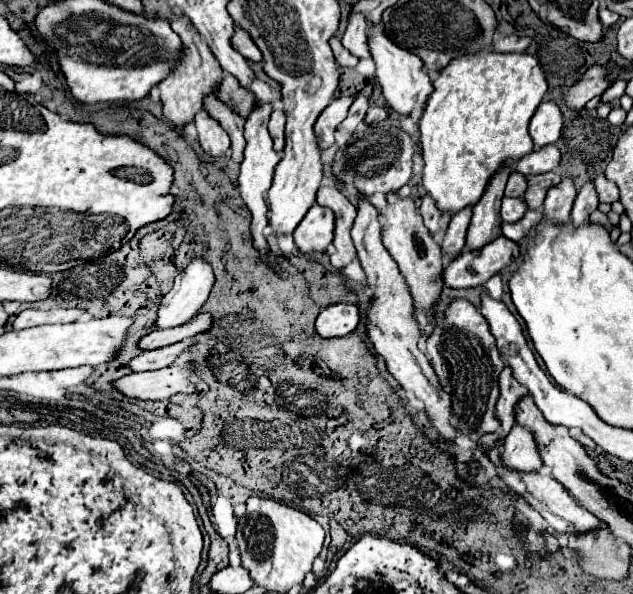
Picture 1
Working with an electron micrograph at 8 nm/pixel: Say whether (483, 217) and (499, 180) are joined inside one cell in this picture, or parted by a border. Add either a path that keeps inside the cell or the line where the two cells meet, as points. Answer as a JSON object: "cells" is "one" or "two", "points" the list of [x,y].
{"cells":"one","points":[[491,201]]}

